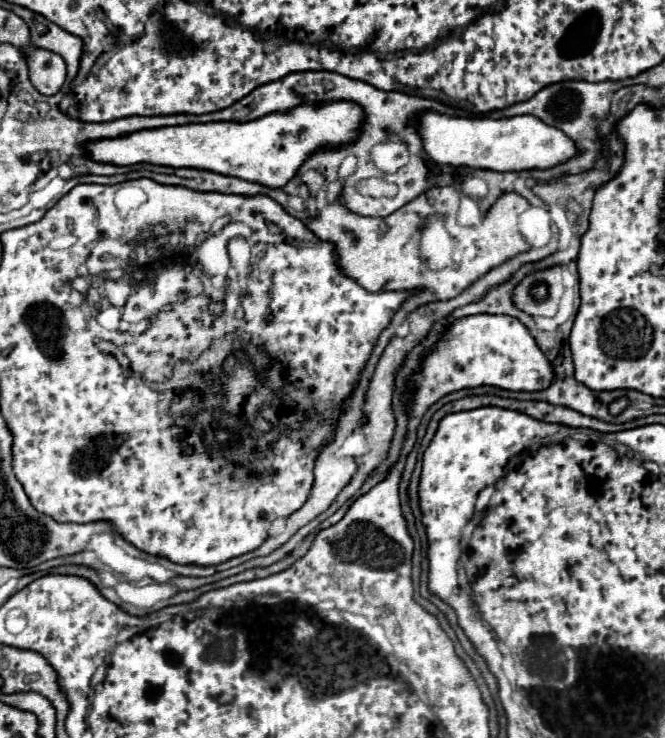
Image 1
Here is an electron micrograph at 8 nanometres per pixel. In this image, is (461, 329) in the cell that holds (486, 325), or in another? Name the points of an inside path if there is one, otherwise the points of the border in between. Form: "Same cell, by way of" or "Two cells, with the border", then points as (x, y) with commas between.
Same cell, by way of (473, 322)

